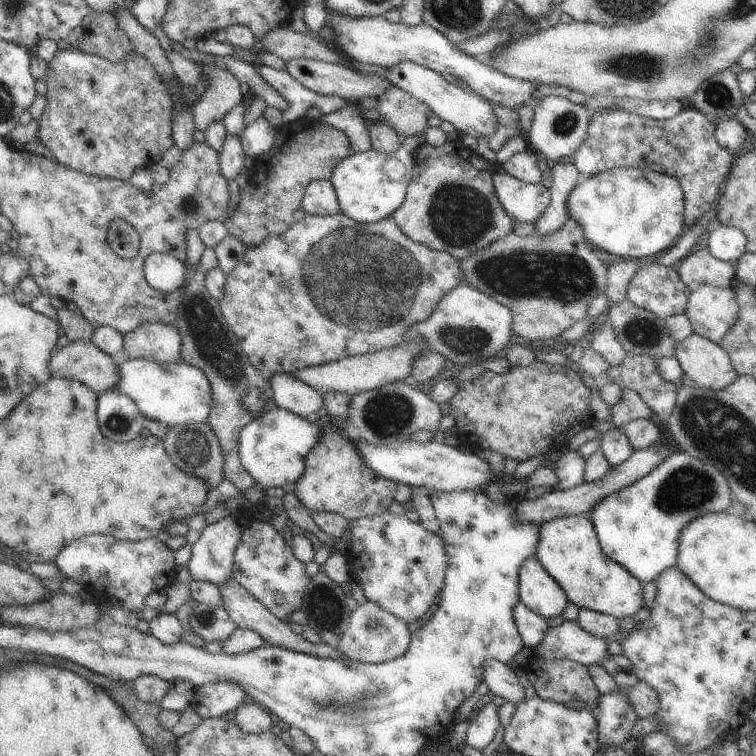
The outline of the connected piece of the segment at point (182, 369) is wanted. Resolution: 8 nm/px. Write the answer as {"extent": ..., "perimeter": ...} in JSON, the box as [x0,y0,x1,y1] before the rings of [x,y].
{"extent":[110,359,212,428],"perimeter":[[[128,359],[118,364],[118,372],[120,372],[120,380],[110,388],[110,390],[118,390],[122,394],[126,394],[132,402],[136,403],[141,416],[152,422],[162,422],[172,428],[178,425],[206,424],[212,410],[212,391],[210,383],[204,373],[195,365],[184,363],[168,363],[158,364],[158,362],[150,362],[148,360]]]}

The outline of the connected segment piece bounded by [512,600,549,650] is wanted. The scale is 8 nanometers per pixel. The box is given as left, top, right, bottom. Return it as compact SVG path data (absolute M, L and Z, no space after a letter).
M522 601L516 602L514 610L514 622L516 628L522 636L523 646L528 649L536 648L538 644L542 644L544 634L548 630L548 622L544 617L532 612Z

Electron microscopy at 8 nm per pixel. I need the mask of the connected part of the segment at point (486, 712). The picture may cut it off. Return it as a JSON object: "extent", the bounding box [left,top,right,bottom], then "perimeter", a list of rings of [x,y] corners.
{"extent":[466,700,499,750],"perimeter":[[[485,700],[478,716],[471,721],[466,732],[466,745],[482,750],[494,739],[499,726],[498,706]]]}

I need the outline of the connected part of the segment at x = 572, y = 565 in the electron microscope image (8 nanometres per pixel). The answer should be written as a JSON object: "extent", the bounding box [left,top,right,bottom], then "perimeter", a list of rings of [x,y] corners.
{"extent":[535,515,644,619],"perimeter":[[[589,515],[555,518],[541,525],[535,557],[564,590],[569,602],[579,608],[588,608],[617,619],[630,618],[644,608],[644,583],[604,554]]]}

